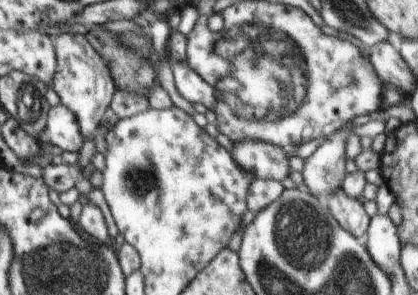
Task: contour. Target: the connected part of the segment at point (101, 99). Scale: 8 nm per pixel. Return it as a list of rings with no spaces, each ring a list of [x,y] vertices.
[[[60,33],[52,41],[55,46],[56,60],[52,80],[53,90],[58,94],[61,104],[73,110],[80,123],[81,133],[84,135],[85,141],[92,137],[96,144],[96,151],[107,153],[106,135],[109,127],[99,125],[104,115],[110,112],[111,100],[116,91],[109,68],[82,34]]]

